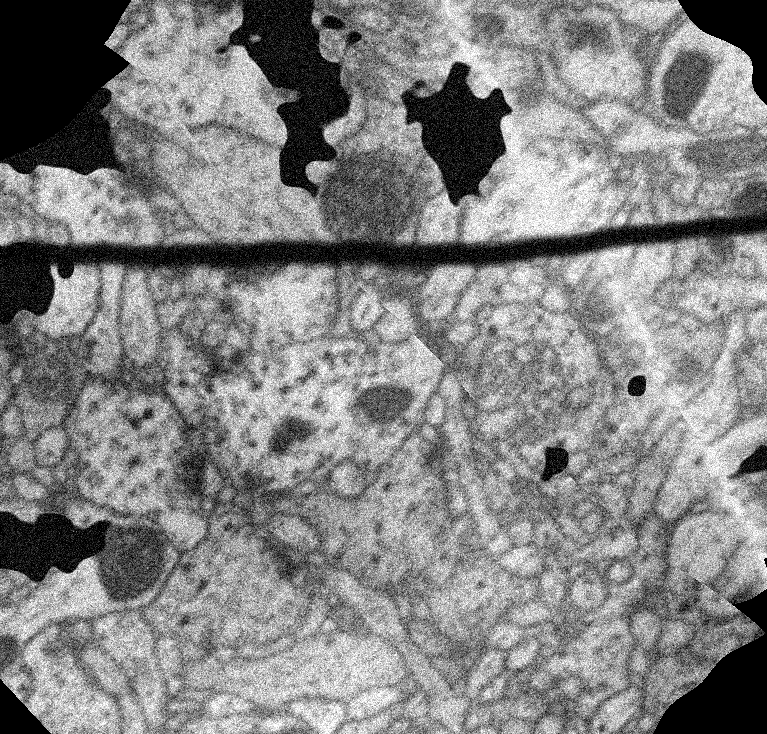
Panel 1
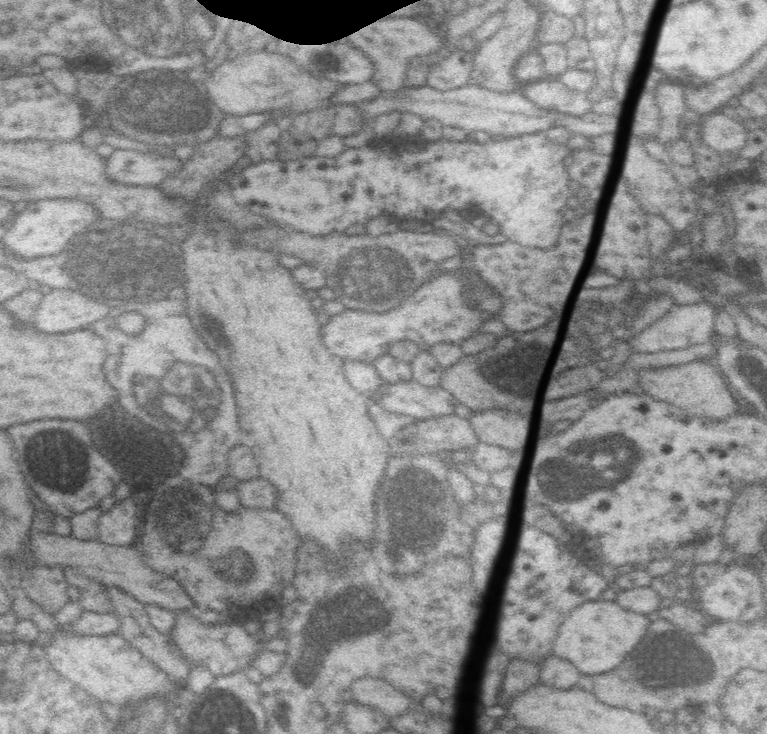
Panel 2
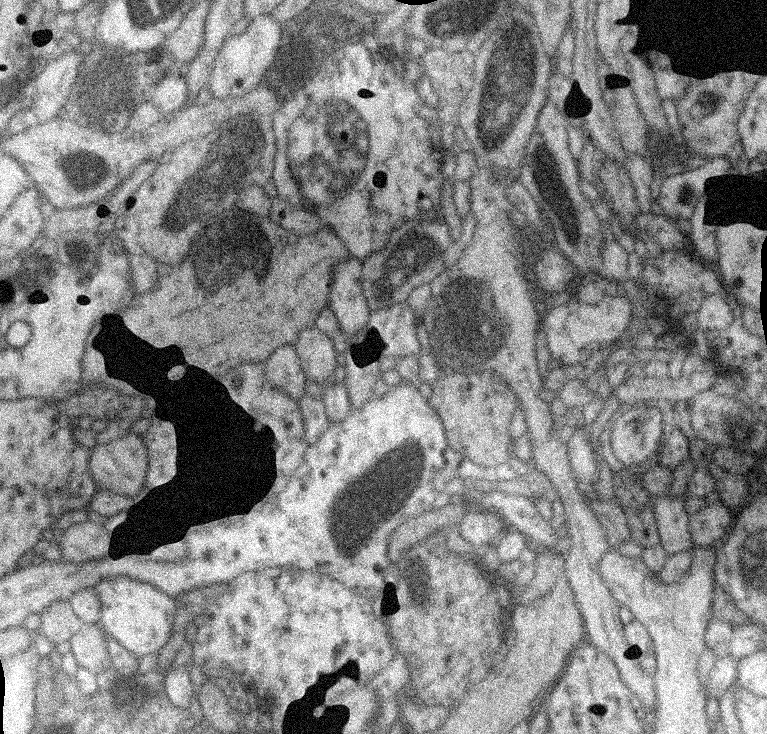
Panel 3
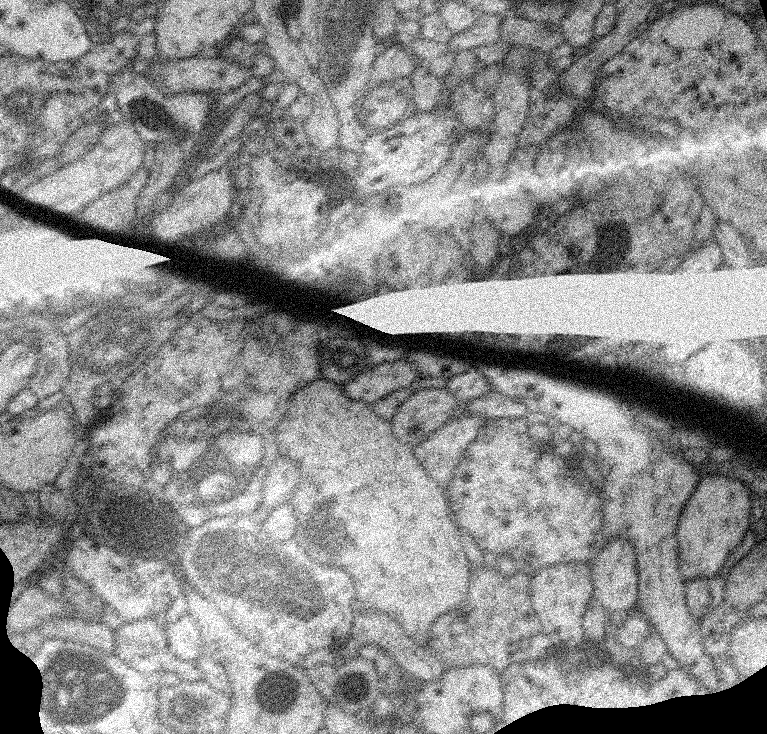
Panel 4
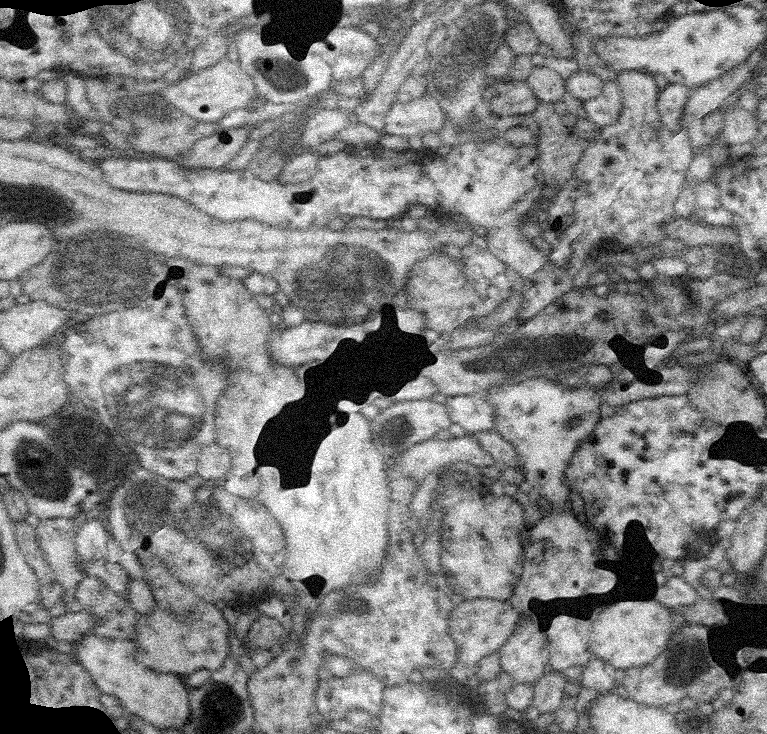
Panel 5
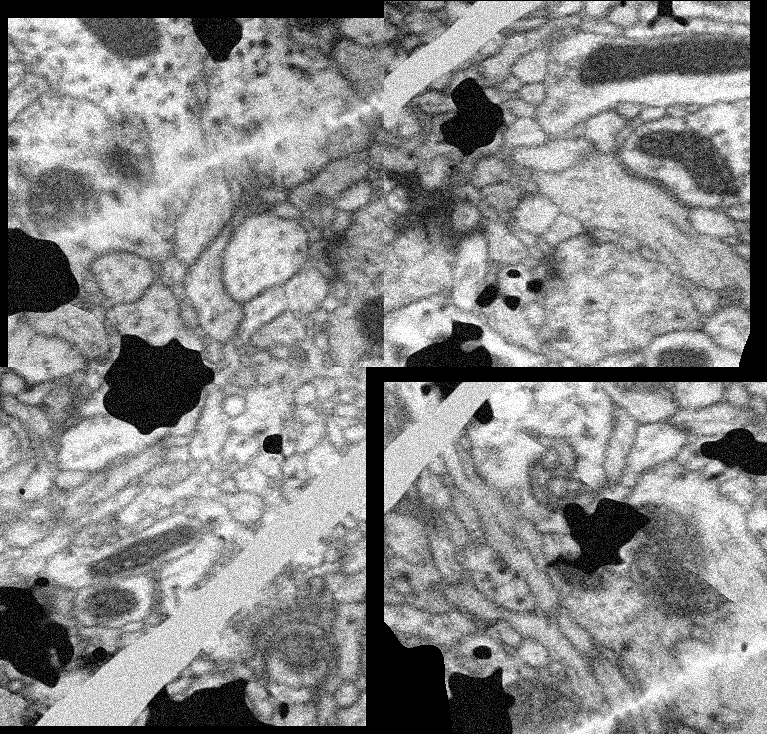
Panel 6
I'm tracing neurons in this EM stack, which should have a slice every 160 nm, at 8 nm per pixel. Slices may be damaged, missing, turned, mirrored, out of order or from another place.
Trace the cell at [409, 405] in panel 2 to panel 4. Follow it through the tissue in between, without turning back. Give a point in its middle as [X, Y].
[374, 383]

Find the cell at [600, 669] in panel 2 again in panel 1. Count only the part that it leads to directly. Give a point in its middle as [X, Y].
[64, 300]

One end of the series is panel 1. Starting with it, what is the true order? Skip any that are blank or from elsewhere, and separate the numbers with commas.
1, 6, 3, 4, 5, 2

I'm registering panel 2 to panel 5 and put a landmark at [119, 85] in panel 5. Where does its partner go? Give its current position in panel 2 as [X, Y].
[137, 77]

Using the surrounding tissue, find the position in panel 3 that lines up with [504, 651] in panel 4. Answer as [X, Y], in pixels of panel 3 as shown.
[84, 407]

